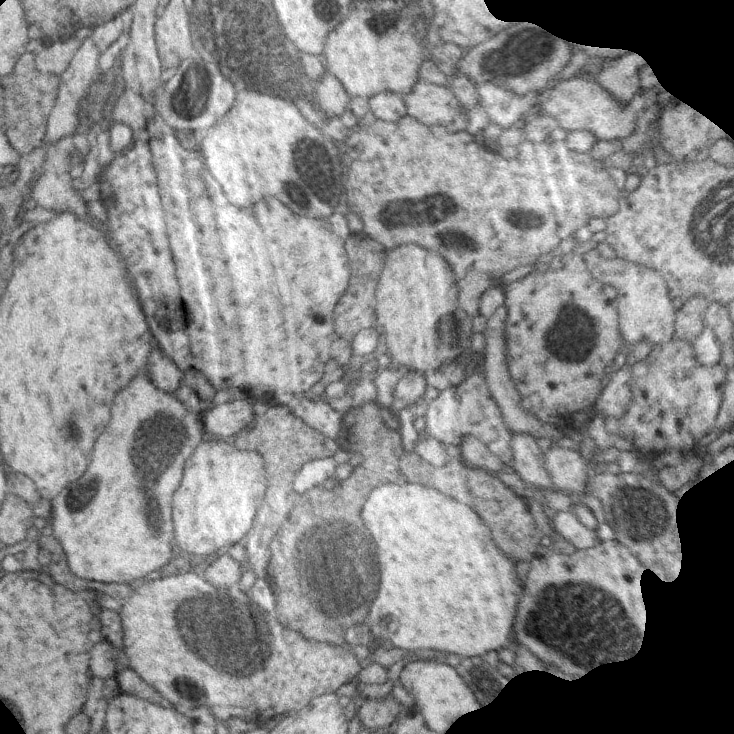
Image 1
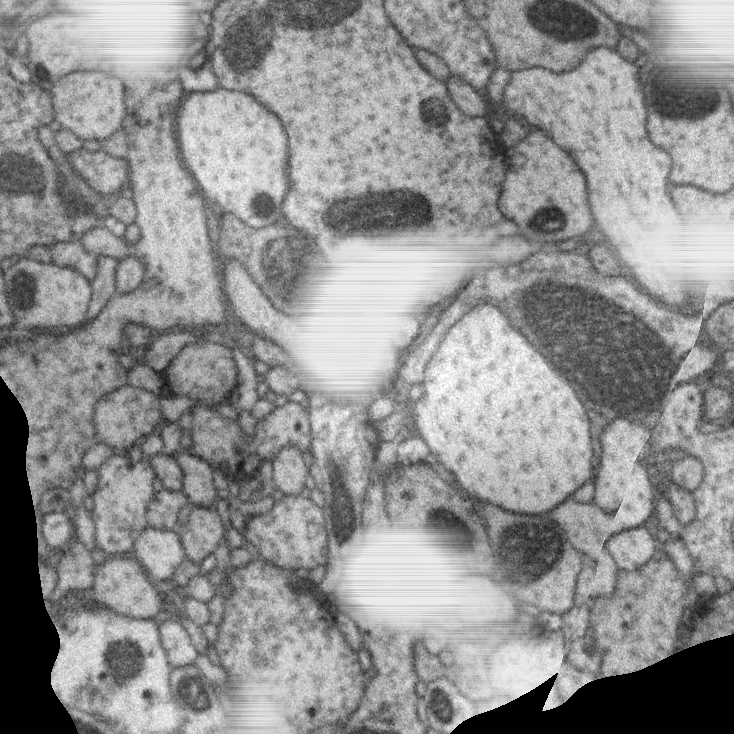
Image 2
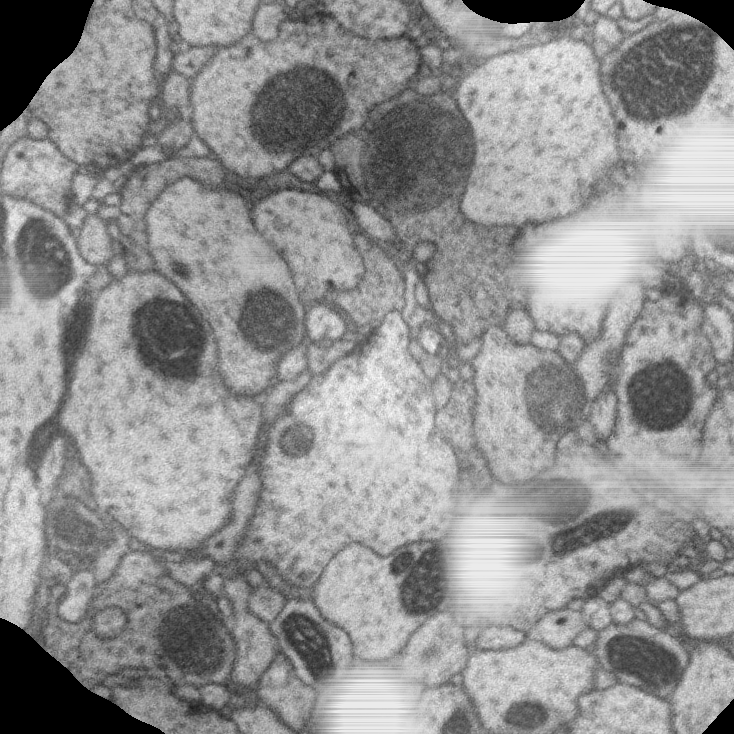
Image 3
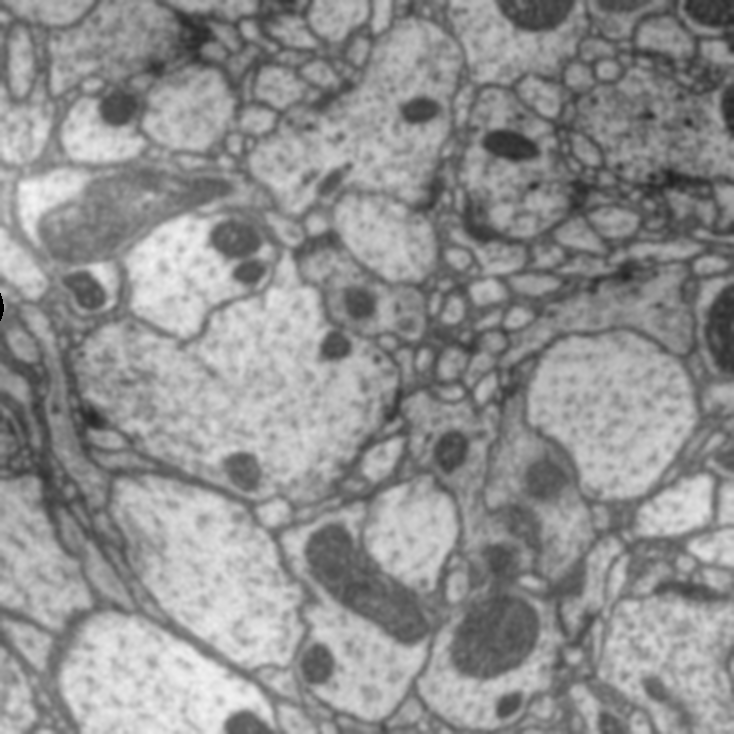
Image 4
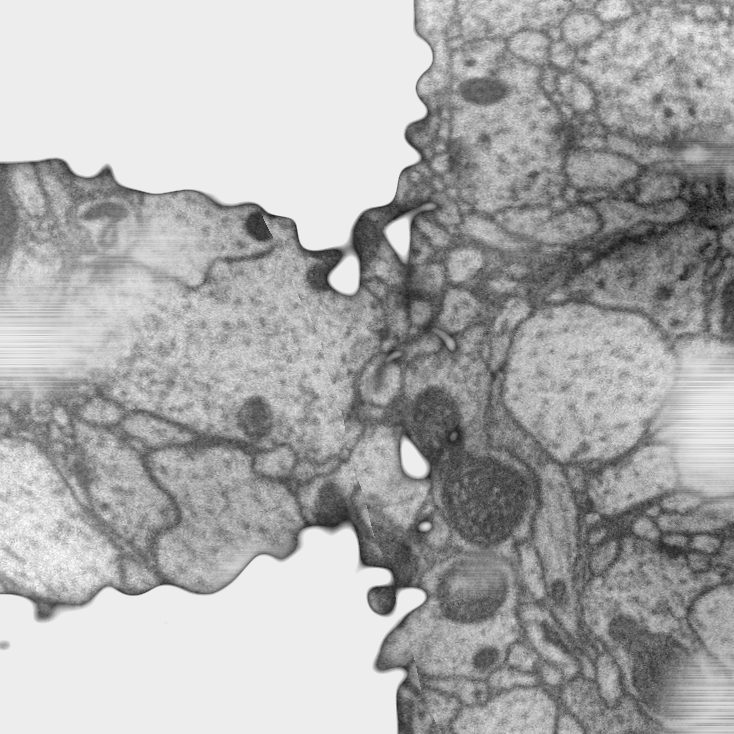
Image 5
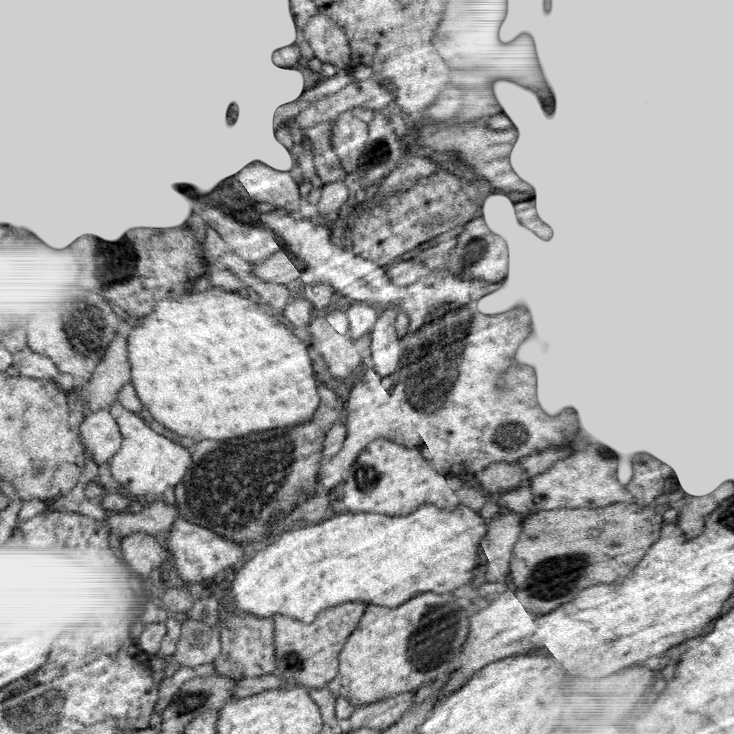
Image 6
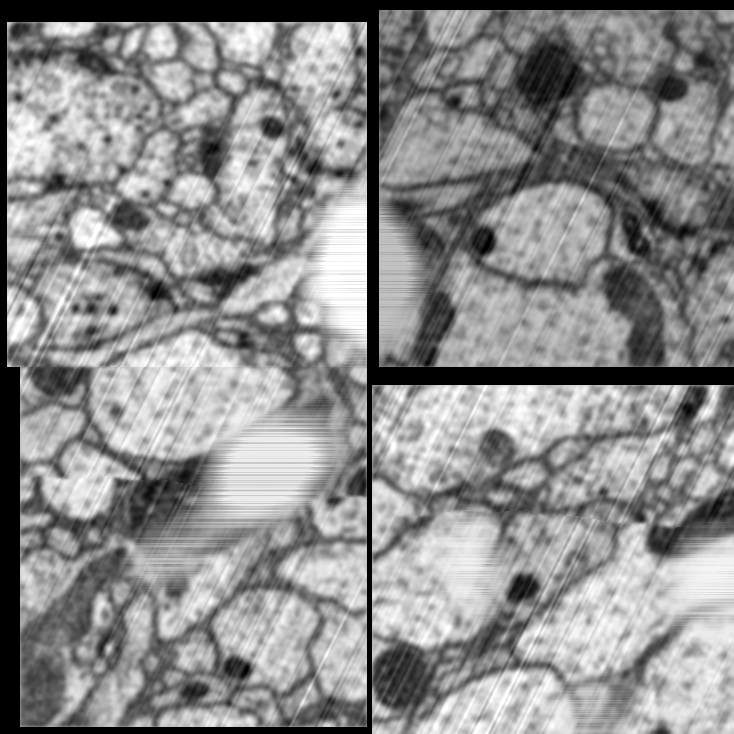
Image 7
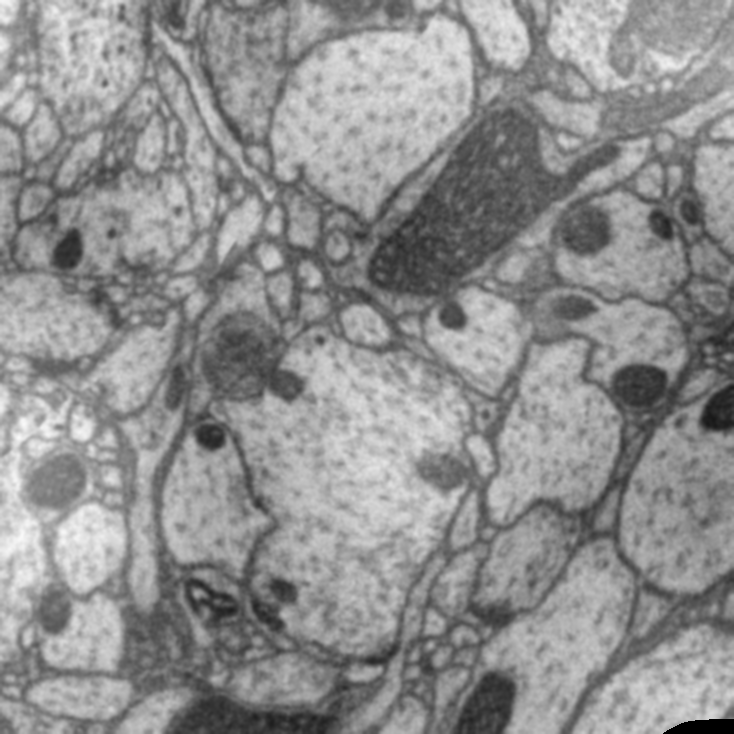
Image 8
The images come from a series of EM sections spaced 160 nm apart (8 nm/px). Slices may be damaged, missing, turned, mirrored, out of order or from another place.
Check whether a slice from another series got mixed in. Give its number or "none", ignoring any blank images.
none

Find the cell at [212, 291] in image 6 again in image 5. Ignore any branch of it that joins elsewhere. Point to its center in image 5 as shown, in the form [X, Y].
[591, 384]

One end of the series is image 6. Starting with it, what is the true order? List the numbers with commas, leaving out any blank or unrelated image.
6, 2, 7, 8, 5, 4, 1, 3

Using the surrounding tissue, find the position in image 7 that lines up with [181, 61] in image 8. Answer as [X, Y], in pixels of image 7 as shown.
[90, 228]

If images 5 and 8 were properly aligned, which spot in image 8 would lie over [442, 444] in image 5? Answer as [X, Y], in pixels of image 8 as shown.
[428, 252]

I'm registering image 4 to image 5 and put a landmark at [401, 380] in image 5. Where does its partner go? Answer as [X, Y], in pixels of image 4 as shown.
[409, 432]

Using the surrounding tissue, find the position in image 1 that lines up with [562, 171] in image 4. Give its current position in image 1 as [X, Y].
[579, 370]

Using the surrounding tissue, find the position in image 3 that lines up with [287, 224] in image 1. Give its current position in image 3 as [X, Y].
[392, 534]

